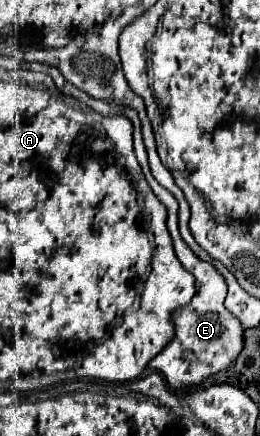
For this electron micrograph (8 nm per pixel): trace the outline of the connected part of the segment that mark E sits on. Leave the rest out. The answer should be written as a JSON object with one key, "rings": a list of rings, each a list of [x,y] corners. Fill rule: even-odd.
{"rings":[[[32,62],[32,64],[24,64],[24,68],[26,68],[26,70],[32,70],[32,72],[42,72],[42,74],[52,76],[54,82],[56,82],[56,86],[58,86],[58,90],[60,90],[62,94],[70,94],[70,96],[78,98],[82,104],[90,106],[90,108],[96,110],[98,114],[102,114],[102,116],[122,114],[122,116],[126,116],[126,118],[132,122],[132,126],[134,126],[134,150],[136,150],[136,158],[138,158],[138,162],[140,162],[140,166],[142,166],[142,172],[144,172],[144,176],[146,176],[150,188],[154,190],[154,194],[162,200],[162,204],[164,204],[166,210],[168,210],[168,222],[166,222],[166,224],[168,224],[168,232],[170,232],[172,242],[174,242],[176,256],[178,256],[178,260],[182,262],[182,266],[184,266],[188,272],[192,272],[194,278],[196,278],[196,294],[194,294],[194,298],[192,298],[188,304],[184,304],[184,306],[180,306],[178,310],[174,310],[174,314],[172,314],[172,322],[174,322],[174,330],[176,330],[174,338],[170,340],[170,344],[168,344],[158,356],[152,358],[152,362],[148,364],[148,368],[160,372],[160,374],[166,378],[170,390],[174,390],[174,392],[184,392],[184,390],[188,390],[188,388],[200,386],[206,378],[210,378],[212,374],[218,374],[220,370],[228,368],[228,366],[238,358],[238,354],[240,354],[242,348],[244,348],[244,328],[242,328],[242,324],[238,324],[238,320],[224,308],[226,282],[224,282],[224,278],[220,276],[220,272],[218,272],[210,262],[200,260],[200,258],[186,246],[186,242],[180,238],[180,232],[178,232],[178,202],[176,202],[176,198],[174,198],[166,188],[162,188],[162,186],[154,180],[154,176],[152,176],[152,172],[150,172],[146,148],[144,148],[142,134],[140,134],[138,112],[136,112],[134,108],[118,108],[118,106],[112,106],[112,104],[108,104],[108,102],[90,98],[86,92],[82,92],[80,88],[76,88],[76,86],[72,86],[68,80],[64,80],[64,76],[60,74],[60,70],[54,68],[54,66],[46,66],[46,64],[40,64],[40,62]]]}

